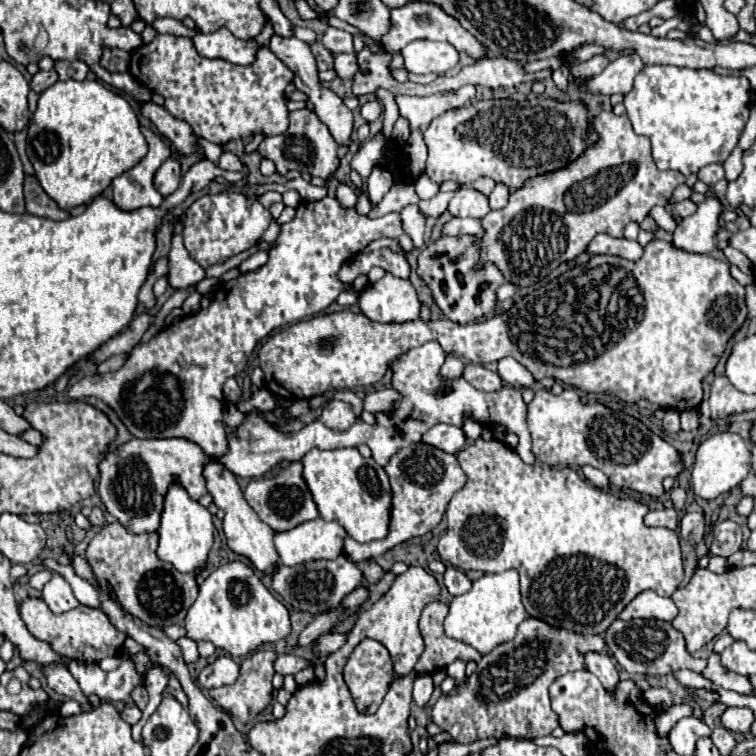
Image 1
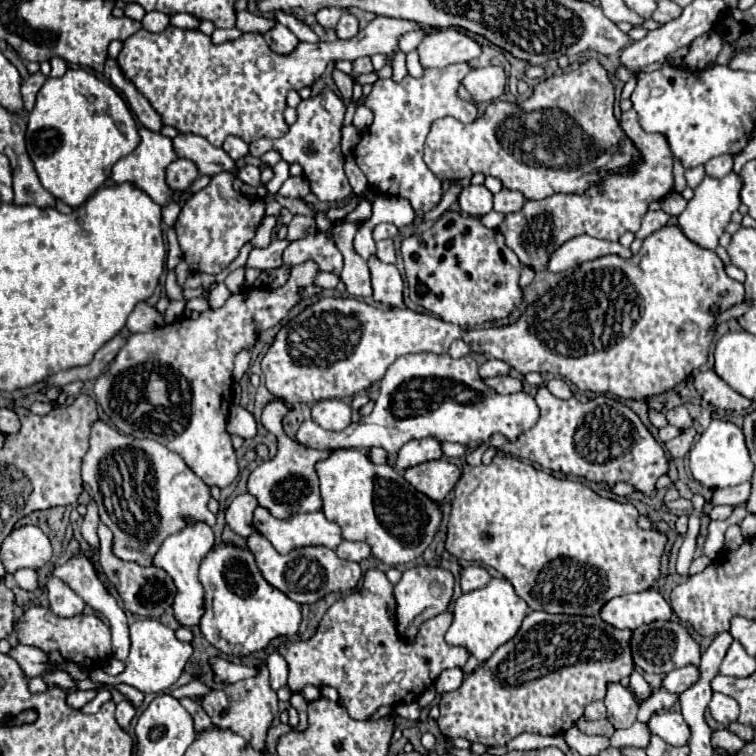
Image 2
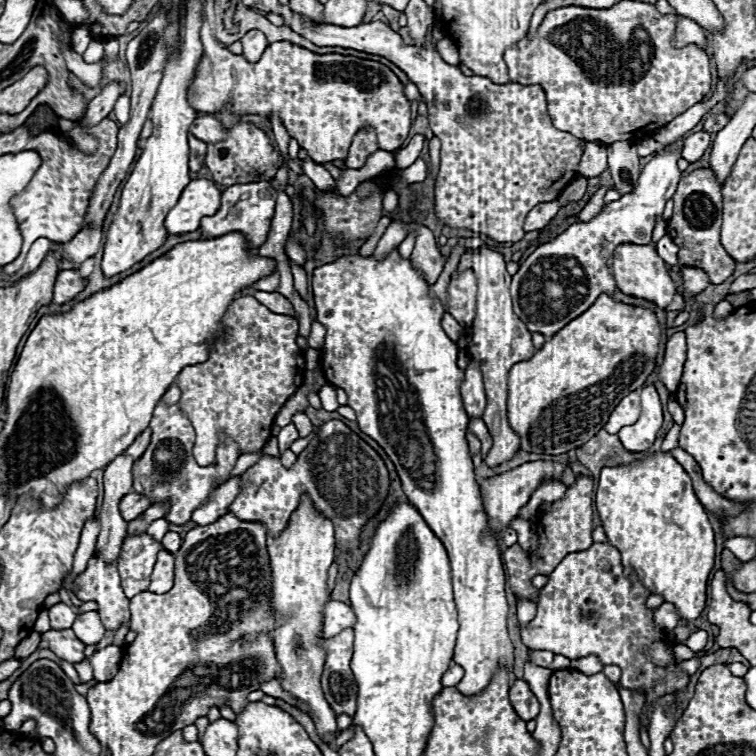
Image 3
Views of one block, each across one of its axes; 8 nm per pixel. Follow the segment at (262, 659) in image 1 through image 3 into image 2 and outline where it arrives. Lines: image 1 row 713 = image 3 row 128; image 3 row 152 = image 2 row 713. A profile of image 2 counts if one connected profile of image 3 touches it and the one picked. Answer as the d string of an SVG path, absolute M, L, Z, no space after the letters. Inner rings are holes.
M260 666L260 674L248 680L240 680L236 684L218 688L202 698L202 708L212 718L212 724L220 730L232 730L246 738L254 750L262 752L264 742L268 736L268 728L272 726L272 720L278 714L278 698L276 692L272 692L268 682L268 670L266 666Z

